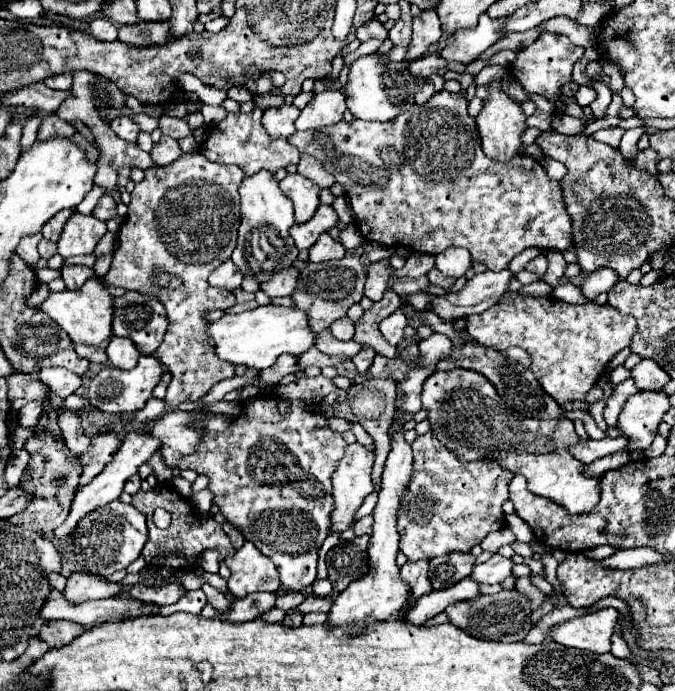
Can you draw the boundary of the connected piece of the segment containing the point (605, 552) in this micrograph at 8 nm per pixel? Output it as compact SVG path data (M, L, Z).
M596 546L596 548L590 548L586 550L586 556L590 556L592 560L602 560L602 558L608 558L614 554L614 548L612 546Z

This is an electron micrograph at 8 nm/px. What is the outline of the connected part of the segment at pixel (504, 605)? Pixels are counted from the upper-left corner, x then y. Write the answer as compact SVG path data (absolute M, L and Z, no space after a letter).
M502 590L490 596L476 596L472 600L456 602L444 610L454 626L464 630L466 634L482 640L496 640L496 642L518 642L530 632L530 602L518 590Z

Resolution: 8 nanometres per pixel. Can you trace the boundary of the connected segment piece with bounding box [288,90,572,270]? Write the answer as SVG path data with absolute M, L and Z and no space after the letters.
M440 90L426 104L422 104L422 106L414 104L408 112L396 116L390 122L364 122L364 120L356 120L356 118L352 122L344 122L342 120L342 122L332 124L332 126L326 126L326 128L296 132L296 134L292 134L288 138L288 142L292 146L296 146L302 154L310 154L316 160L320 160L324 164L324 168L330 174L334 174L336 182L344 186L344 192L350 198L350 204L352 204L352 210L354 210L354 218L356 218L358 230L360 230L360 234L366 240L380 242L380 244L386 244L386 246L406 246L412 252L422 252L422 254L432 254L432 256L444 252L450 246L462 246L462 248L470 250L472 262L482 262L490 270L504 270L508 266L508 262L516 254L520 254L522 250L532 248L532 246L534 248L558 250L558 252L564 252L564 250L568 250L572 246L572 226L570 226L570 216L566 214L566 208L562 206L562 190L560 190L560 184L556 180L550 180L546 176L546 170L534 158L530 158L526 154L516 156L514 160L510 160L506 164L500 164L500 162L490 160L482 152L480 136L478 136L478 130L476 130L476 120L468 114L468 100L462 94L454 94L454 92L448 92L448 90Z

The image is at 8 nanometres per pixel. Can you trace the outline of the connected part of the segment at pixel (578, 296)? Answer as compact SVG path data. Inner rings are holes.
M571 282L563 286L557 286L553 289L552 297L556 300L562 300L571 304L585 302L585 296L580 292L580 289L574 286Z

